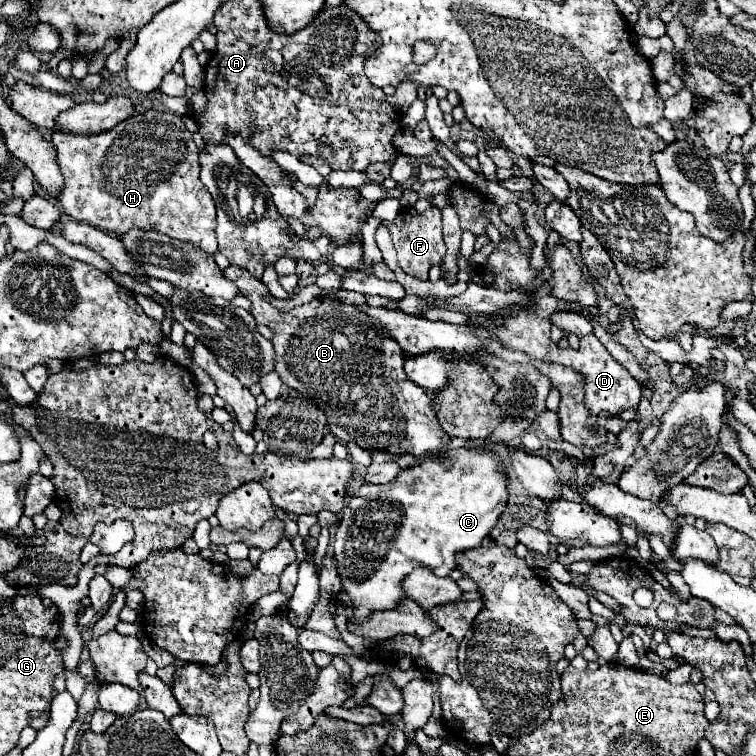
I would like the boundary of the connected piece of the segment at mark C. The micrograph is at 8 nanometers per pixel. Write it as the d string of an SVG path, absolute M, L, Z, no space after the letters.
M450 450L444 456L424 458L418 466L402 470L388 484L364 482L348 496L334 536L336 564L344 592L350 598L352 622L364 622L372 612L392 610L404 600L402 580L416 568L428 568L436 576L450 576L458 568L456 556L468 548L478 548L492 532L498 516L504 512L508 500L508 480L500 460L490 452L478 450Z

